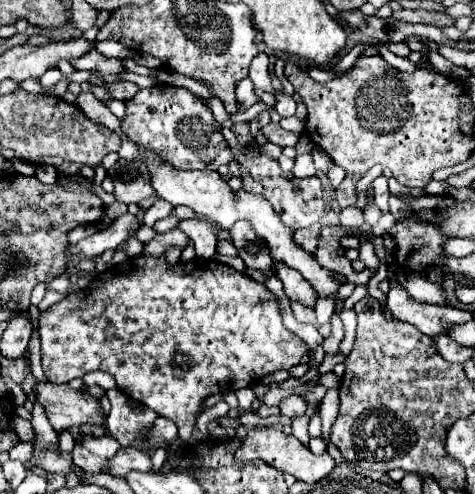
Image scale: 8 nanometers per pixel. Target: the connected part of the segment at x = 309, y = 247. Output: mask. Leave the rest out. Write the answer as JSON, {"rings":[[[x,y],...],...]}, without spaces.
{"rings":[[[315,224],[315,226],[309,226],[309,228],[301,228],[301,230],[295,230],[295,236],[297,236],[297,242],[307,250],[307,252],[315,252],[319,248],[319,230],[321,226]]]}

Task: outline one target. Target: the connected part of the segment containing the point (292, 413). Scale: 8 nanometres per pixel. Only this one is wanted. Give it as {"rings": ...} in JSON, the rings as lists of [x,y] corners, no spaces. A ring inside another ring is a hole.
{"rings":[[[289,396],[289,398],[281,400],[279,408],[281,408],[281,414],[283,414],[283,416],[295,418],[295,416],[303,416],[303,414],[305,414],[307,402],[305,402],[301,396]]]}

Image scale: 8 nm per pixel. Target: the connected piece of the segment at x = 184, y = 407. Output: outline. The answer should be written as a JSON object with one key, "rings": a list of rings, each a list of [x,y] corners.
{"rings":[[[133,256],[127,258],[125,262],[111,266],[109,270],[101,272],[95,276],[95,280],[85,288],[85,290],[77,290],[67,294],[61,302],[53,304],[49,310],[39,314],[39,336],[41,336],[41,358],[43,358],[43,372],[47,376],[49,382],[61,384],[61,382],[71,382],[73,378],[83,378],[83,374],[93,372],[93,370],[101,370],[107,372],[115,378],[117,388],[131,398],[133,402],[147,406],[151,410],[155,410],[159,416],[165,416],[169,420],[173,420],[179,428],[179,436],[183,442],[189,442],[191,438],[191,430],[195,428],[195,420],[201,412],[201,402],[211,396],[211,394],[229,394],[229,392],[237,392],[241,388],[251,388],[253,384],[257,384],[261,378],[265,378],[271,372],[277,370],[289,370],[291,366],[301,362],[301,356],[307,354],[307,344],[299,338],[293,336],[281,320],[281,310],[279,310],[279,298],[269,292],[265,288],[265,284],[259,284],[255,280],[249,280],[249,276],[233,270],[231,266],[225,266],[217,260],[203,260],[203,258],[193,258],[191,262],[179,262],[177,266],[169,266],[165,258],[153,258],[153,256]]]}

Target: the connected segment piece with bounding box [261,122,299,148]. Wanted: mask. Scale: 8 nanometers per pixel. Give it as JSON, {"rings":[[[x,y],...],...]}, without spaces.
{"rings":[[[273,122],[267,124],[267,126],[263,126],[261,132],[265,134],[265,138],[267,138],[269,142],[279,144],[281,148],[283,148],[283,146],[295,146],[297,140],[299,140],[299,134],[287,132],[287,130],[283,130],[279,124],[273,124]]]}

